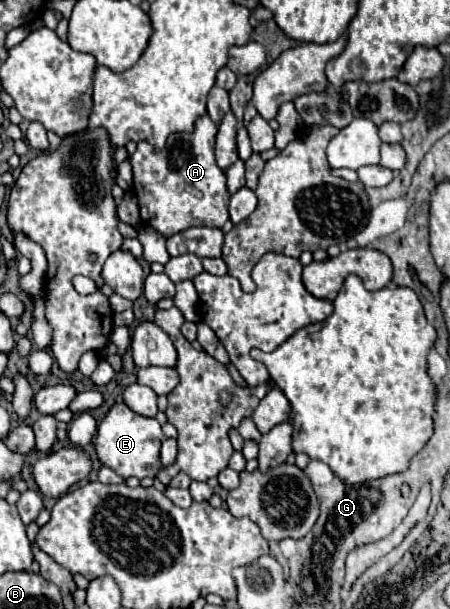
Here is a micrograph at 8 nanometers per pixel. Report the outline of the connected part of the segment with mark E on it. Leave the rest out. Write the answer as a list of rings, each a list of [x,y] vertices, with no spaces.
[[[116,402],[106,414],[106,418],[98,424],[94,448],[96,448],[98,460],[104,466],[112,468],[124,480],[128,480],[130,476],[136,476],[136,478],[152,476],[154,478],[160,470],[158,454],[160,454],[160,444],[164,438],[166,436],[156,418],[140,416],[132,412],[124,402]]]

